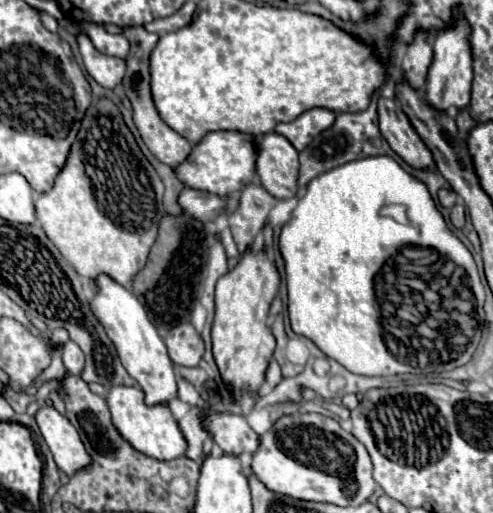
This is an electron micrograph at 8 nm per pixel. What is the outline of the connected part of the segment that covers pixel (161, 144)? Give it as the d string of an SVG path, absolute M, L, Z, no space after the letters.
M126 27L124 35L128 37L132 49L130 49L130 55L126 59L126 75L122 79L122 87L124 87L124 95L132 103L134 125L138 127L142 141L154 153L154 157L158 161L170 165L170 167L176 167L178 163L182 163L188 157L192 145L162 121L162 117L160 117L160 113L158 113L158 109L154 105L154 97L152 97L152 89L150 89L150 53L152 53L152 49L154 49L154 45L158 41L158 35L148 33L144 27Z

